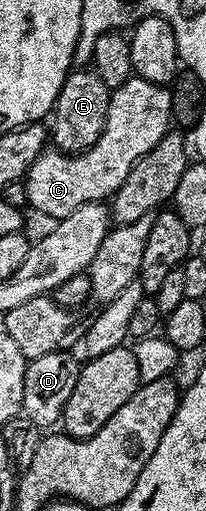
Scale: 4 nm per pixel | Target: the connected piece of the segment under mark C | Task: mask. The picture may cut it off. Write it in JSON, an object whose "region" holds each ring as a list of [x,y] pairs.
{"region":[[[139,78],[127,80],[121,88],[112,92],[106,126],[102,130],[98,142],[94,142],[94,146],[75,154],[46,150],[32,163],[27,176],[22,181],[28,199],[27,207],[41,212],[44,216],[52,216],[51,219],[57,221],[74,214],[74,210],[78,210],[78,206],[83,204],[107,201],[115,196],[117,190],[122,186],[122,182],[126,182],[126,174],[130,174],[132,167],[146,153],[154,150],[154,146],[158,146],[160,139],[170,131],[172,123],[172,93],[165,85]]]}

